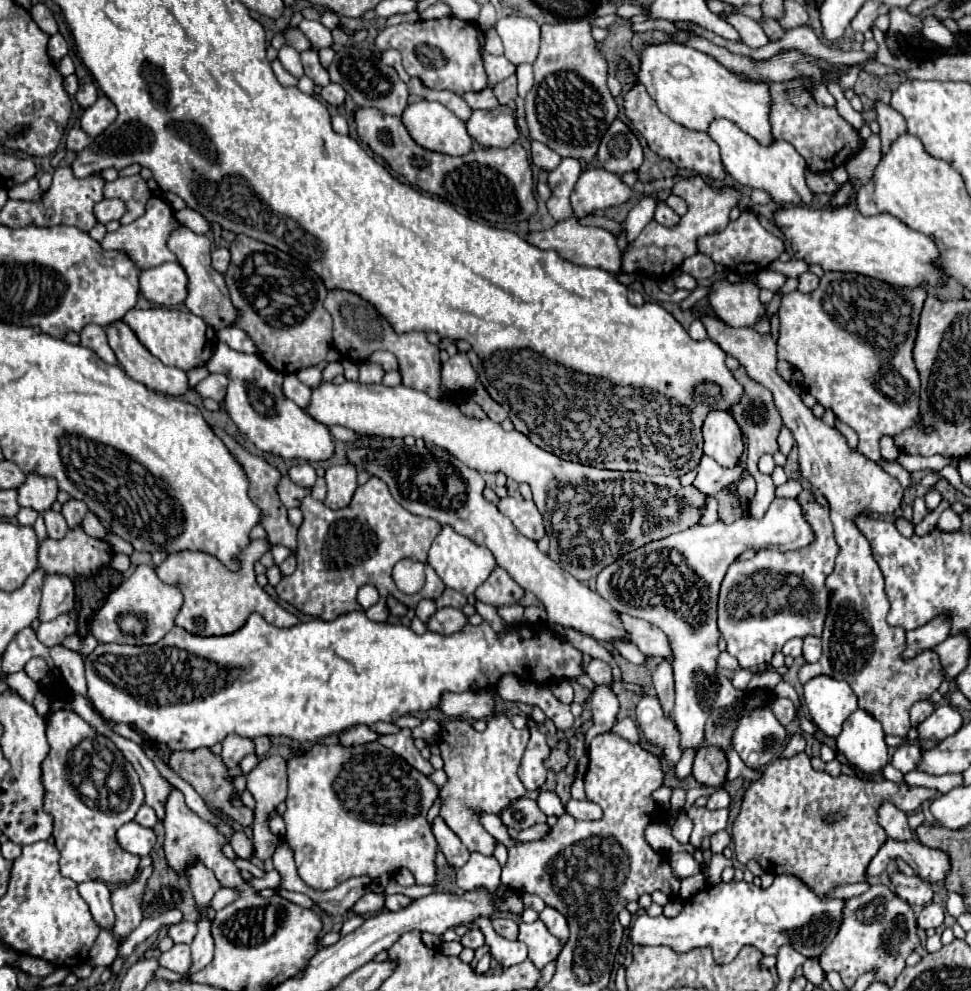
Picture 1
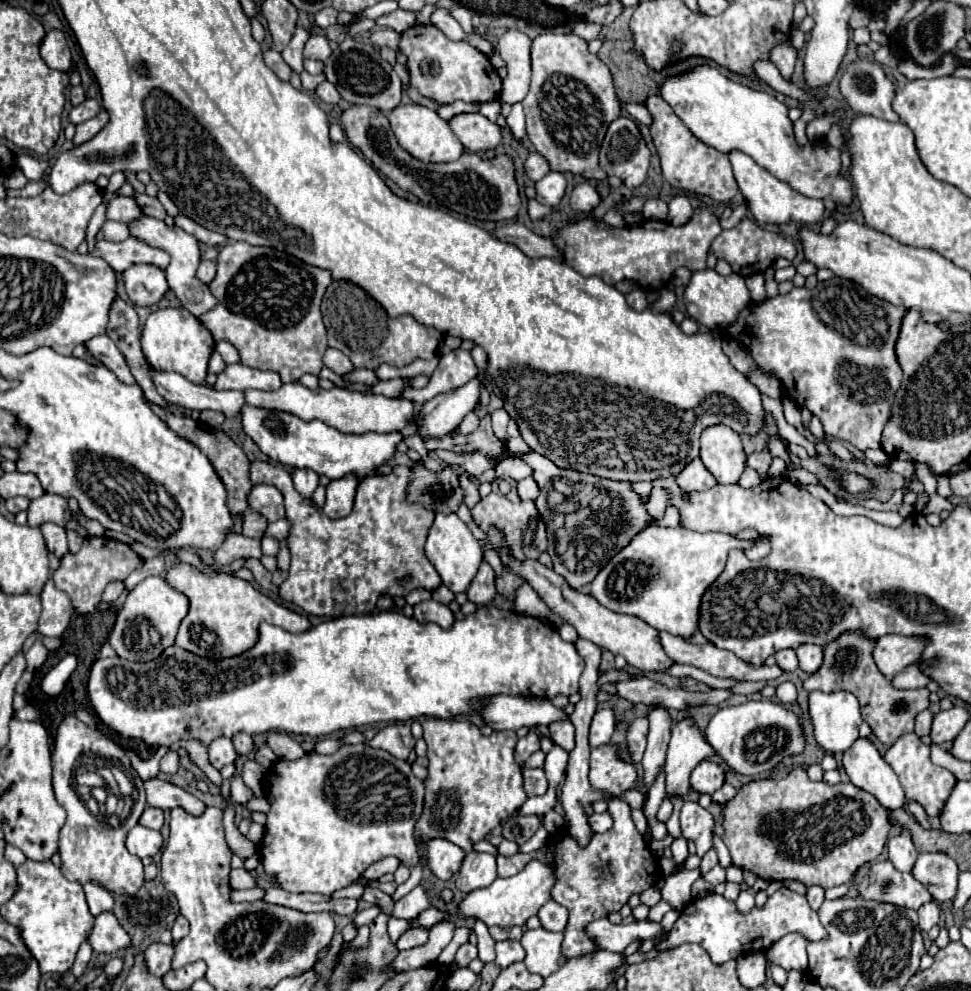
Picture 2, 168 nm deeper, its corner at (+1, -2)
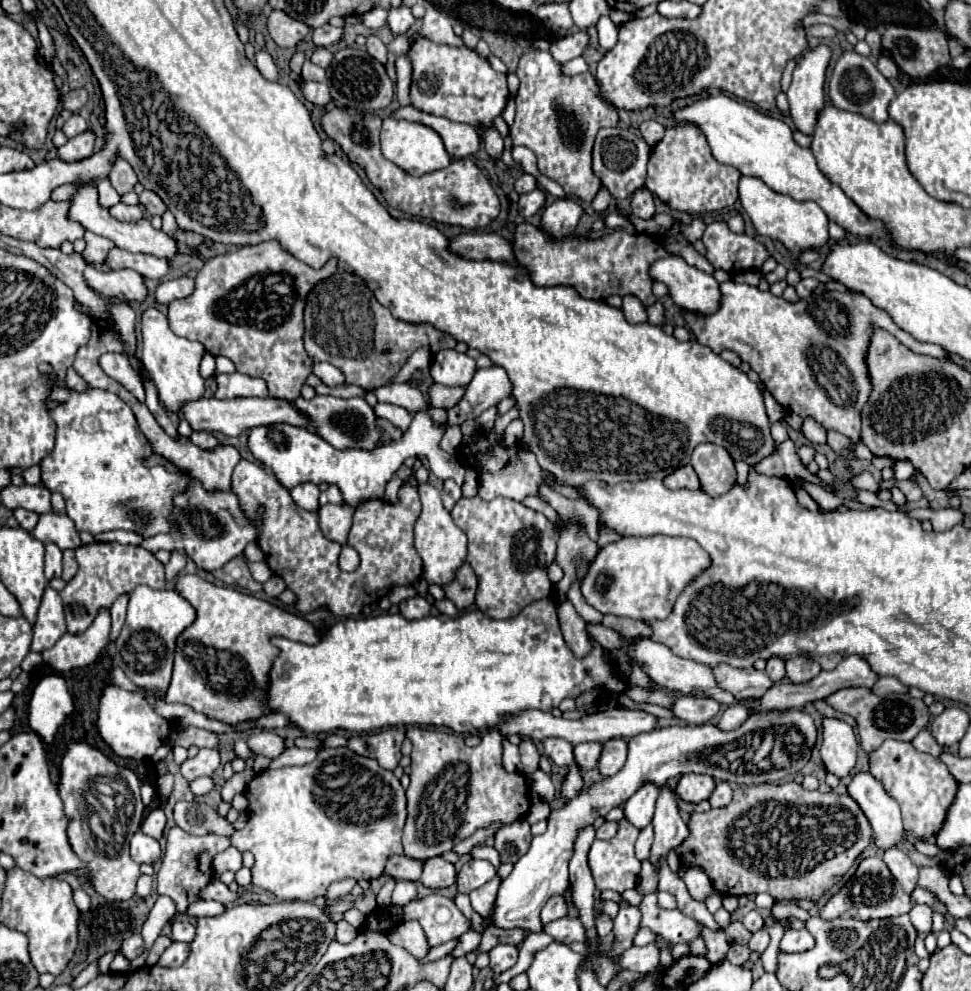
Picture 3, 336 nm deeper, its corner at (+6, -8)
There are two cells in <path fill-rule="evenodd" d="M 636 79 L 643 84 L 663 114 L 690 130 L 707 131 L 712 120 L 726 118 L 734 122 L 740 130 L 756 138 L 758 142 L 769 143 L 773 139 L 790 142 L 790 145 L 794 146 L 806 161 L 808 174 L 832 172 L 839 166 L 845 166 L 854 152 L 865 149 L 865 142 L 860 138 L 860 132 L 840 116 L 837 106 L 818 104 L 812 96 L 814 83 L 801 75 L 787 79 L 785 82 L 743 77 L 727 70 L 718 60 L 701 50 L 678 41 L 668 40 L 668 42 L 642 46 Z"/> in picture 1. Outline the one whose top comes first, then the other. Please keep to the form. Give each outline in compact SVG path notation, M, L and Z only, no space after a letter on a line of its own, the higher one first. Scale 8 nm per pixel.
M672 40L644 44L640 50L636 79L643 84L663 114L690 130L707 131L712 120L726 118L758 142L773 140L767 117L771 103L767 86L747 81L701 50Z
M797 75L785 82L771 82L749 77L745 77L745 79L767 86L771 98L770 111L767 117L769 118L773 139L790 142L790 145L794 146L798 154L806 161L808 174L832 172L839 166L845 166L848 158L854 152L865 149L865 142L860 138L860 132L840 116L837 106L822 106L822 104L816 102L814 96L812 96L814 83L811 83L806 77Z

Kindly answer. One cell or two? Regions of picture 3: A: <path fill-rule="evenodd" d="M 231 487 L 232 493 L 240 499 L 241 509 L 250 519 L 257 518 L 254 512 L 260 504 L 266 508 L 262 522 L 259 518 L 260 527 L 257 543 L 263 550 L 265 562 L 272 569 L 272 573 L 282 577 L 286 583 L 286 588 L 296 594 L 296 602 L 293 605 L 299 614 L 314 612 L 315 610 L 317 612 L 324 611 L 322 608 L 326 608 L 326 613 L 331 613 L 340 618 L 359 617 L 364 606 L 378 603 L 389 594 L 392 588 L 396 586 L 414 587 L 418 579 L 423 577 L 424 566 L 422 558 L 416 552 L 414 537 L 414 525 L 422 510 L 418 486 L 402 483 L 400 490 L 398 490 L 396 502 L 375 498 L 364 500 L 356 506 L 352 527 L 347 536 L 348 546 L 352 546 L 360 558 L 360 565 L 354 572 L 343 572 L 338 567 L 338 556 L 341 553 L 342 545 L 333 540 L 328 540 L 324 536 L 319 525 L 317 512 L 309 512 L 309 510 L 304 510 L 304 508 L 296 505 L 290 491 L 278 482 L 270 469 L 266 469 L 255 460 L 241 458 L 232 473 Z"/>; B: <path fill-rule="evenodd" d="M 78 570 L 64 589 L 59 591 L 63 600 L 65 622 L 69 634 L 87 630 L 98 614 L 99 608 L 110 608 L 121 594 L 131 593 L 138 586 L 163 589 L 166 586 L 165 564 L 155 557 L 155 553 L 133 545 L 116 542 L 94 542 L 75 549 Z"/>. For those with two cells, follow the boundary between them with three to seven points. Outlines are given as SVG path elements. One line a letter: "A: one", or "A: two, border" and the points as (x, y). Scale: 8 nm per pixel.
A: one
B: one

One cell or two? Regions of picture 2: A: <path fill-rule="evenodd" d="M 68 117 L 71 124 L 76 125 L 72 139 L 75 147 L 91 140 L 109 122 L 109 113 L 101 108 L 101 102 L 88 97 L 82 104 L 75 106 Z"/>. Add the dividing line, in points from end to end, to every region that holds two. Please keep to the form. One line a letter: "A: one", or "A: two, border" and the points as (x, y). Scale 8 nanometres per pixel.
A: two, border (101, 108), (95, 115), (76, 125)

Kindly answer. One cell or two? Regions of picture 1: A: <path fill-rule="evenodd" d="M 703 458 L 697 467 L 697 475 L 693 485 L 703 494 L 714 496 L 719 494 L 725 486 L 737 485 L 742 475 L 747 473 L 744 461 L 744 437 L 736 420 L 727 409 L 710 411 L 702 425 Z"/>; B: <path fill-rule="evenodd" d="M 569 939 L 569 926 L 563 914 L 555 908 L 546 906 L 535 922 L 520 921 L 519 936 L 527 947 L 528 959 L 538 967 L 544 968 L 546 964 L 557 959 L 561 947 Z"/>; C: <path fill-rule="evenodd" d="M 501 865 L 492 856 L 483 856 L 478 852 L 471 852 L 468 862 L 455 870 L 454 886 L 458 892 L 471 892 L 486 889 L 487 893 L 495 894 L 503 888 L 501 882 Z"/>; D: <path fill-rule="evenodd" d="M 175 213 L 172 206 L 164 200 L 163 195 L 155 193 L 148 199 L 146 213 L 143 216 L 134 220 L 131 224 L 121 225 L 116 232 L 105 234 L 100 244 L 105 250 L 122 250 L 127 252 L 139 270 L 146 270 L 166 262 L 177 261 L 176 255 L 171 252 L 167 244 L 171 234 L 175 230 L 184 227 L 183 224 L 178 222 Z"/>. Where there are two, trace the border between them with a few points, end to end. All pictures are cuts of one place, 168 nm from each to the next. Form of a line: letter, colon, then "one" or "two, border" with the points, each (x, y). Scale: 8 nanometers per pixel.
A: two, border (703, 455), (710, 455), (721, 465), (727, 467), (733, 466), (742, 459)
B: two, border (539, 917), (550, 932), (561, 946)
C: one
D: one

